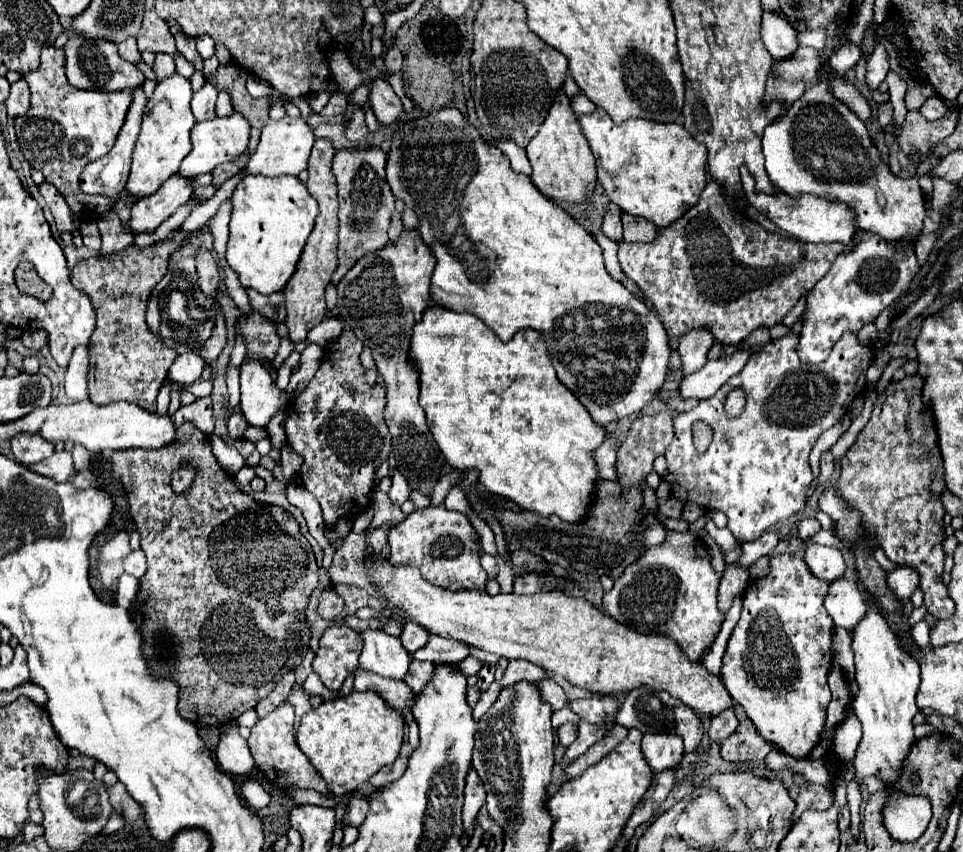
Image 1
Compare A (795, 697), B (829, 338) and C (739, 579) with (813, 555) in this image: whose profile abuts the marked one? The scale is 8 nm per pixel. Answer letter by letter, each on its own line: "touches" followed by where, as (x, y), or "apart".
A: touches (812, 573)
B: apart
C: apart

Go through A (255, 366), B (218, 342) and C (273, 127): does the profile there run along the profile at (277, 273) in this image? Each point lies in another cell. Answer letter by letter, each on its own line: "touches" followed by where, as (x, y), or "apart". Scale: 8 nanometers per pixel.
A: apart
B: apart
C: touches (272, 176)

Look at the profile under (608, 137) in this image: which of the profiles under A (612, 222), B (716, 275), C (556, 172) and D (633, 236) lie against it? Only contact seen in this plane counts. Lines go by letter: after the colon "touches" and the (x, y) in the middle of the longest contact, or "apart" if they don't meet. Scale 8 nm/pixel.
A: touches (617, 205)
B: touches (688, 210)
C: touches (589, 147)
D: touches (642, 218)

